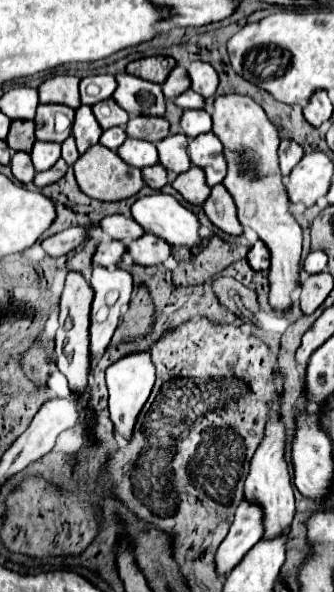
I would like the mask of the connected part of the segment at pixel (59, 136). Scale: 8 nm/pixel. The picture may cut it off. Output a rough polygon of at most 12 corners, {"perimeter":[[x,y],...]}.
{"perimeter":[[40,105],[36,113],[36,139],[62,143],[70,133],[56,133],[54,115],[74,109],[66,105]]}

